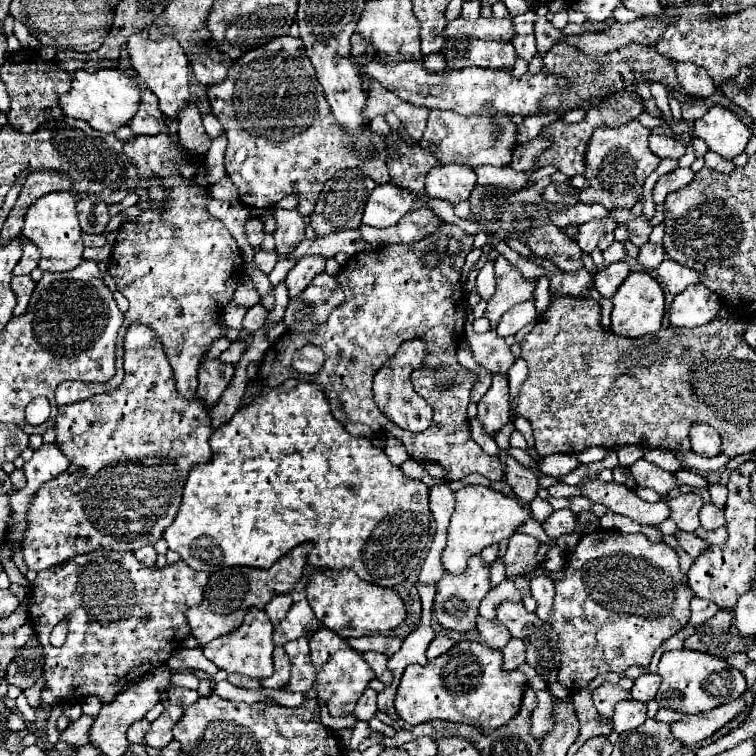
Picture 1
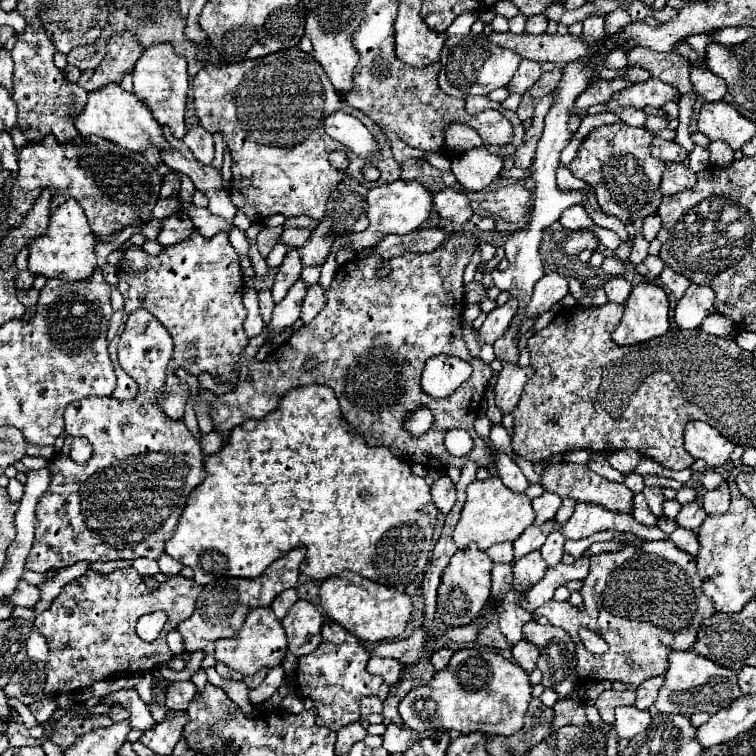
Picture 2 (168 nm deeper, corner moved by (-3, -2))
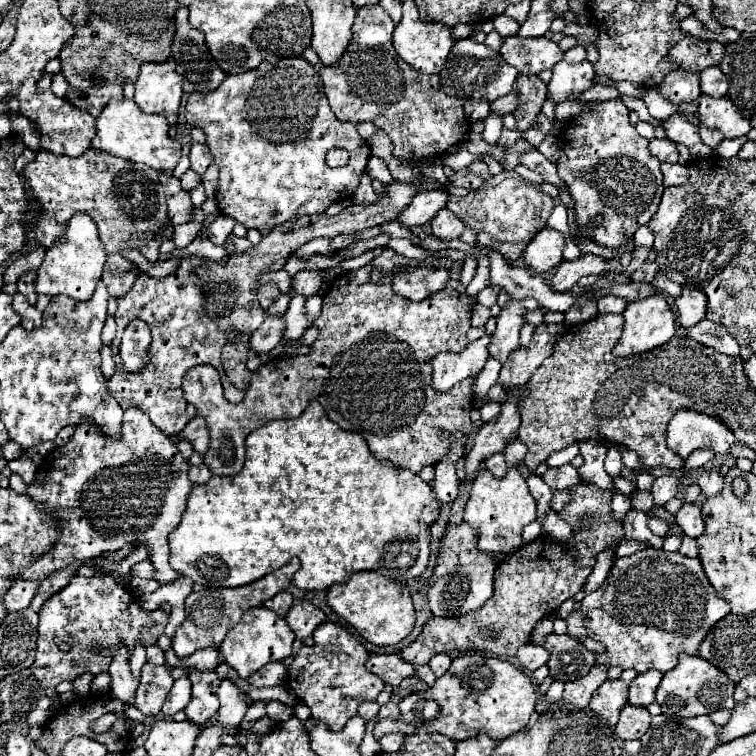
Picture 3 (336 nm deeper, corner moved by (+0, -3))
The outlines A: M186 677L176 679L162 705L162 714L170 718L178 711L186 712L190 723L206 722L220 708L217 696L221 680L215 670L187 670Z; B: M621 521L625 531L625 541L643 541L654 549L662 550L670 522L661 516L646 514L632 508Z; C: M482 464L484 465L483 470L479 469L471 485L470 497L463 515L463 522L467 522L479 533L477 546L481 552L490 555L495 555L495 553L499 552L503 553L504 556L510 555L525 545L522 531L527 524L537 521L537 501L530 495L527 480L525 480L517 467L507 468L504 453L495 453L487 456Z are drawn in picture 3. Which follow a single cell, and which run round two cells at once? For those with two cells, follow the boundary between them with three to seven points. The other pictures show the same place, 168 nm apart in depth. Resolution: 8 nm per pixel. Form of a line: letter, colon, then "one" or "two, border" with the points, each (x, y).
A: two, border (186, 676), (190, 683), (190, 698), (183, 710)
B: two, border (650, 515), (646, 520), (647, 526), (656, 535), (663, 538)
C: two, border (484, 467), (495, 477), (502, 477), (507, 468)

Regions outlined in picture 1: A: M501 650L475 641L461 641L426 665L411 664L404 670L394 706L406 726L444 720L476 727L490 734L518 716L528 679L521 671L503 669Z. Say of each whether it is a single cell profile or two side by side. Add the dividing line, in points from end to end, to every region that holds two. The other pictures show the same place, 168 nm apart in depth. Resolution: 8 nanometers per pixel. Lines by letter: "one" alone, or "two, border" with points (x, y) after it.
A: one

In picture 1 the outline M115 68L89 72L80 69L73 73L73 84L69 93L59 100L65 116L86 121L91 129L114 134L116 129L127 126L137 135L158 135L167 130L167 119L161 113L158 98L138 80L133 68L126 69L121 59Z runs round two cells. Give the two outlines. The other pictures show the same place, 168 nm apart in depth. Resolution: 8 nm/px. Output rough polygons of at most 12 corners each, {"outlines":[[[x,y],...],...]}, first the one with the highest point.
{"outlines":[[[121,59],[116,68],[141,90],[139,109],[127,127],[137,135],[158,135],[167,130],[158,98],[138,80]],[[120,69],[73,73],[65,116],[114,134],[141,90]]]}

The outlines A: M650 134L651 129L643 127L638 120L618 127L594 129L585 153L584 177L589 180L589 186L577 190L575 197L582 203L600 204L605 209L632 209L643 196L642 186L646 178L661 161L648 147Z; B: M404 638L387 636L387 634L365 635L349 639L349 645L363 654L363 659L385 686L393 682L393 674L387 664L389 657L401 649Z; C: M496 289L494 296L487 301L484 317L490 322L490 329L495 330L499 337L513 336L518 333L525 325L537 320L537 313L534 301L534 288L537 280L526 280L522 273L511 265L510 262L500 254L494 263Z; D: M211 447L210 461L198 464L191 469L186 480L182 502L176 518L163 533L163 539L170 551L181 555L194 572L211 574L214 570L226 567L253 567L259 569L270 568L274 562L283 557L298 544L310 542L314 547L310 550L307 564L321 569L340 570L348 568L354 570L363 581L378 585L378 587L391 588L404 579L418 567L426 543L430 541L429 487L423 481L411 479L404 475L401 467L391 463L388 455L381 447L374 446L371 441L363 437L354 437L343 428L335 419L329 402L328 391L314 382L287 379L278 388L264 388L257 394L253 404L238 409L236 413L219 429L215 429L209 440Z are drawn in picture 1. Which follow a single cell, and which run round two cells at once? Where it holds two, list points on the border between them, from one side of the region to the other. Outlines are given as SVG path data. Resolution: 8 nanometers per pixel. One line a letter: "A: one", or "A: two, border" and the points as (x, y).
A: one
B: two, border (363, 654), (369, 651), (382, 652), (388, 658)
C: two, border (532, 299), (514, 304), (500, 318), (495, 329)
D: one

